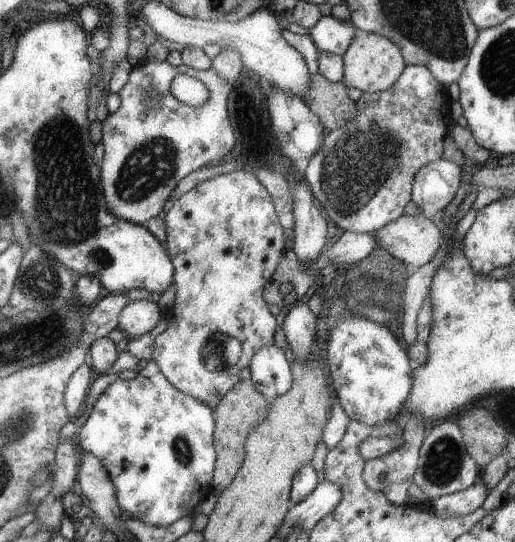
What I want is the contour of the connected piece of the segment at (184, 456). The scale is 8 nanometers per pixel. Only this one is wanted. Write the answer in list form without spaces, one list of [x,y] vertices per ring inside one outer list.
[[[153,361],[145,366],[133,380],[123,380],[117,378],[113,384],[107,386],[107,390],[97,398],[97,402],[93,406],[93,411],[84,426],[81,426],[80,432],[77,436],[79,449],[81,452],[89,452],[95,454],[104,464],[112,478],[113,484],[116,486],[116,499],[120,504],[121,510],[131,513],[131,518],[151,524],[153,526],[170,526],[173,522],[183,518],[183,516],[190,516],[191,512],[195,510],[195,504],[199,504],[201,500],[205,500],[211,494],[211,478],[216,473],[216,448],[215,448],[215,428],[216,418],[214,409],[205,404],[199,398],[192,398],[183,391],[179,391],[167,376],[159,369],[159,366]]]

